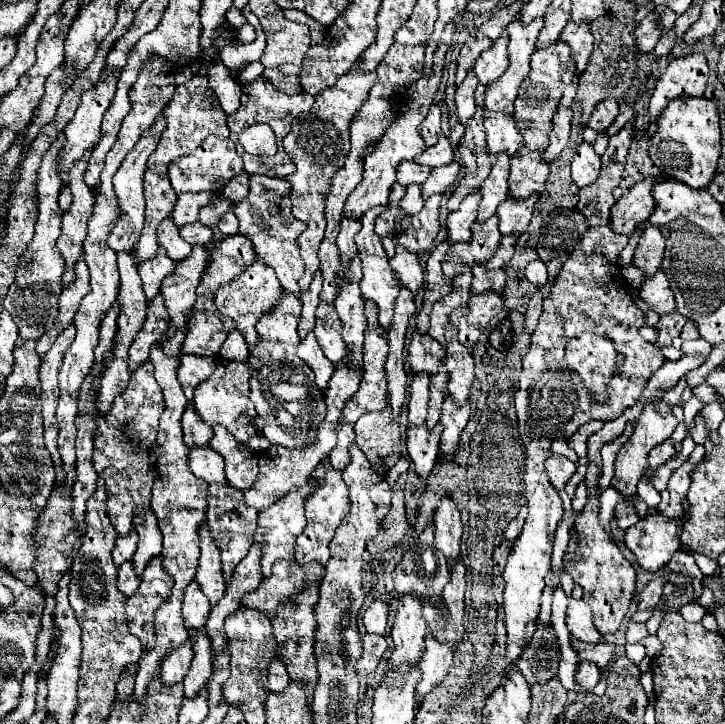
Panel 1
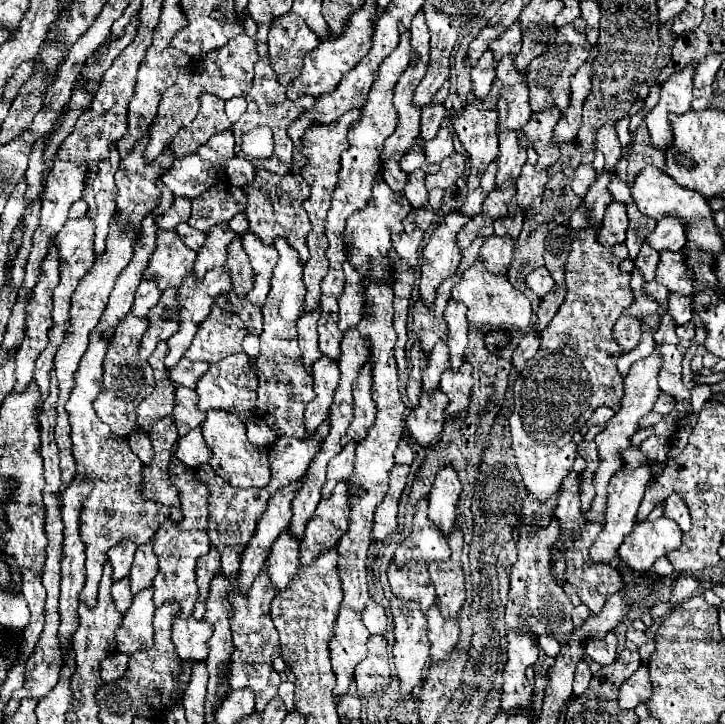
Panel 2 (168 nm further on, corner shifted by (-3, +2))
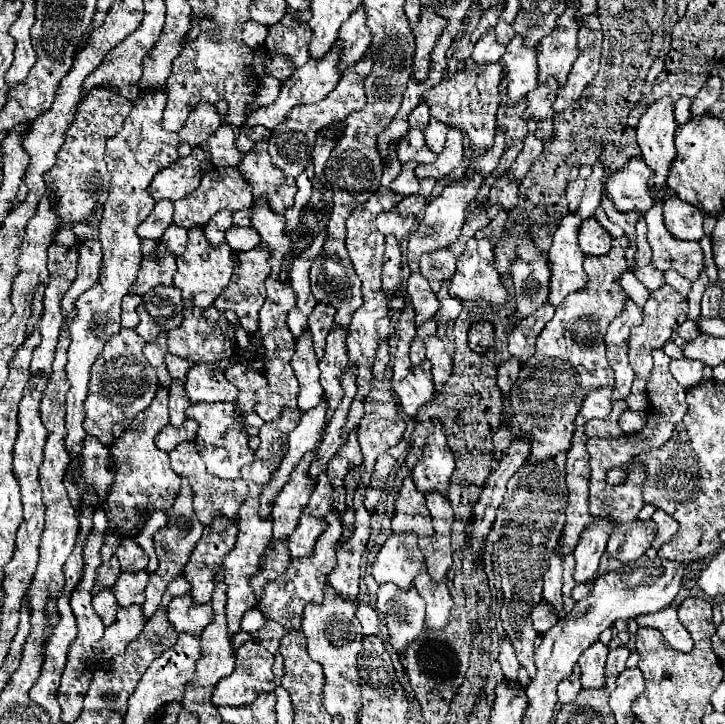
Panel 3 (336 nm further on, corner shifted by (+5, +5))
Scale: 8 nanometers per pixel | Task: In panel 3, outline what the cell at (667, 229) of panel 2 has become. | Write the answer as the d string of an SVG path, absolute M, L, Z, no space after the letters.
M677 197L663 203L665 227L675 239L699 241L703 233L703 211L695 205L689 205Z

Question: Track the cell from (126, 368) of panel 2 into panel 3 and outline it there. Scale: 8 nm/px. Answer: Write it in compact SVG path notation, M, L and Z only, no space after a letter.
M121 329L103 347L101 355L91 367L89 395L85 399L85 421L83 427L89 435L97 437L101 443L113 443L129 427L131 419L151 405L157 393L157 375L143 355L143 339L135 329Z

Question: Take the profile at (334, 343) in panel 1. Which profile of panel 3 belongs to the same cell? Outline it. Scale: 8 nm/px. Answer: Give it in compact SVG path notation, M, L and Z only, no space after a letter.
M317 303L315 309L309 315L309 329L313 333L313 347L315 347L317 359L323 357L325 339L327 339L327 335L331 331L333 317L335 317L335 309L331 305L325 305L325 303Z

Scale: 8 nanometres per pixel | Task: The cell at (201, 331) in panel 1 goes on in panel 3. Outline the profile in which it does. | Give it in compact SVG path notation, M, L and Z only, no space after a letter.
M213 305L207 309L201 307L185 309L183 323L175 331L167 333L167 345L169 345L169 353L183 357L189 363L225 361L231 359L231 355L235 355L235 327L227 321L225 313L215 309Z

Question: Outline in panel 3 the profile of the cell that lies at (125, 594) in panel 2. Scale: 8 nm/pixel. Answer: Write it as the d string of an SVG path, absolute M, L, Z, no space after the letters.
M107 589L107 591L99 591L95 597L93 597L93 607L95 607L95 613L101 617L103 625L111 625L115 621L115 613L119 609L117 605L117 599L113 595L113 589Z

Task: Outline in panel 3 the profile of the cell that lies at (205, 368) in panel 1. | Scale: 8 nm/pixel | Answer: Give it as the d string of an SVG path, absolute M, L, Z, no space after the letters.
M167 353L167 355L165 355L165 363L167 363L167 371L169 371L171 379L185 381L187 371L189 371L189 367L191 367L191 365L187 363L187 359L179 359L179 357L175 357L175 355Z

